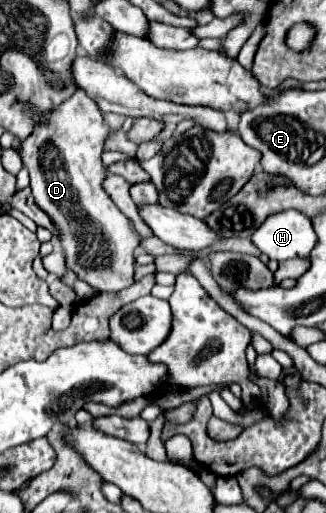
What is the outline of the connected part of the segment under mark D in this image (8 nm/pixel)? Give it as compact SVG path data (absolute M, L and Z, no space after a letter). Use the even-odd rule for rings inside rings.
M78 90L70 100L66 100L66 104L62 104L62 108L54 108L50 116L38 116L38 122L44 124L38 124L30 138L22 142L20 158L30 172L30 188L36 204L50 216L58 230L58 240L66 254L66 266L98 292L118 292L132 286L136 264L134 250L140 246L140 234L102 188L106 168L100 160L100 154L110 128L104 124L98 104L86 92Z

